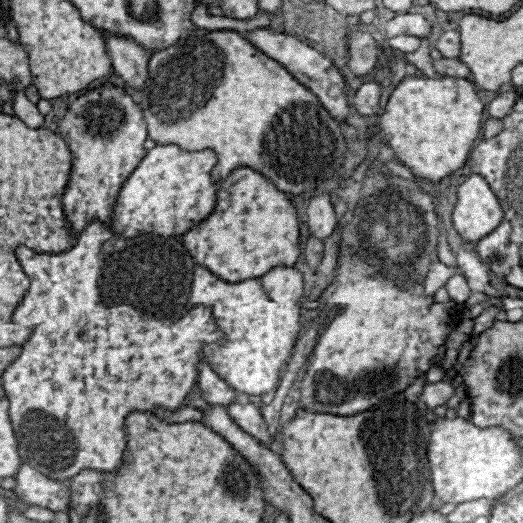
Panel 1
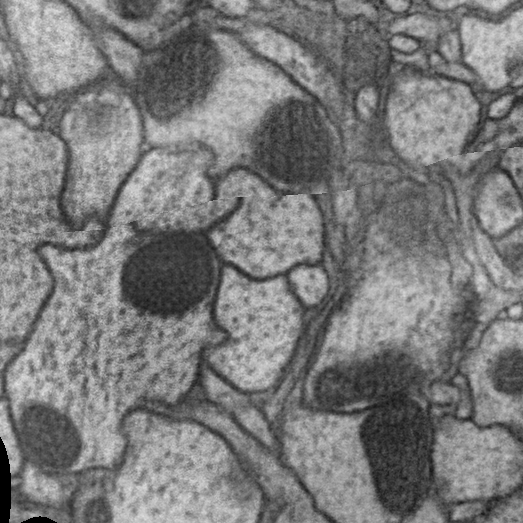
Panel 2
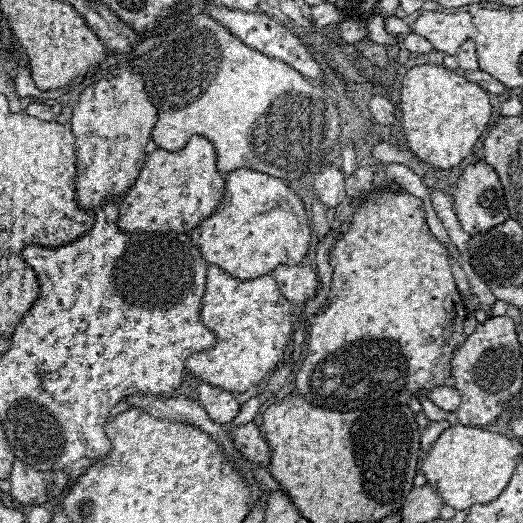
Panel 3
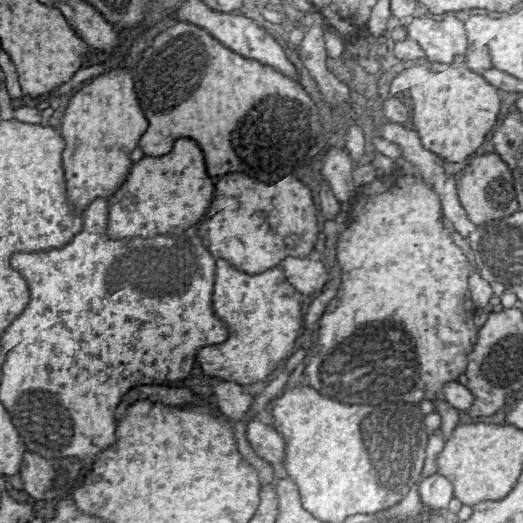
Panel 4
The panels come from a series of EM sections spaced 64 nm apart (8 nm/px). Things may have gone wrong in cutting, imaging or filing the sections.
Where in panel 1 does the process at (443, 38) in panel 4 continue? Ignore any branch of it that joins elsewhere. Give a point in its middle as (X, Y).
(416, 26)

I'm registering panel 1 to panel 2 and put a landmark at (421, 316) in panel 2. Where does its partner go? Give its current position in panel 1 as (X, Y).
(420, 316)

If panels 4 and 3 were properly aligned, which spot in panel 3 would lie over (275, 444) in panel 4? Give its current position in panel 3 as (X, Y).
(265, 450)

